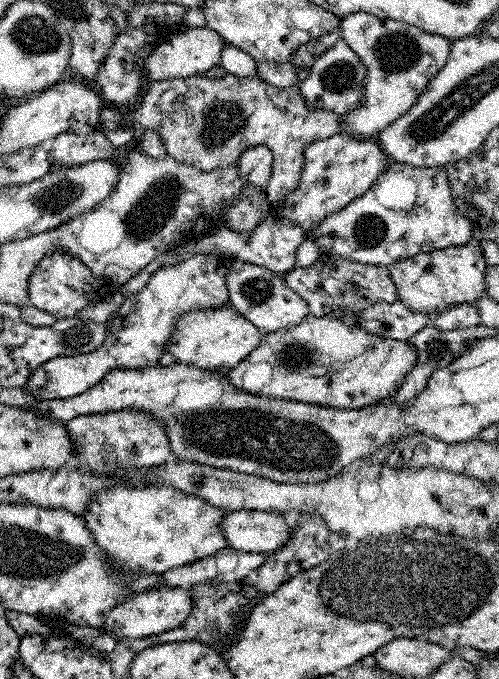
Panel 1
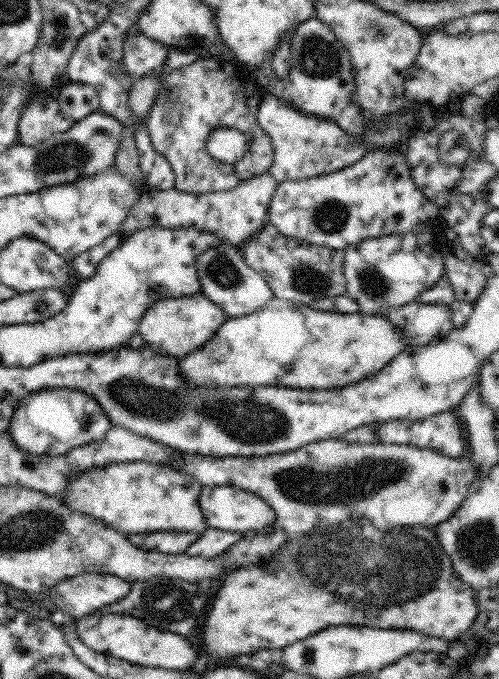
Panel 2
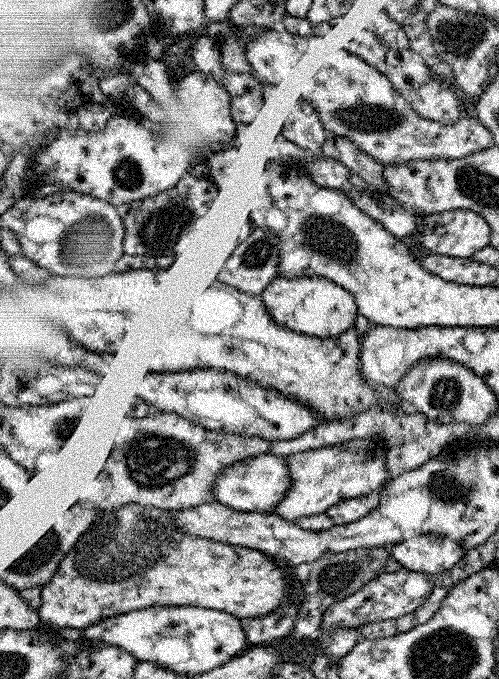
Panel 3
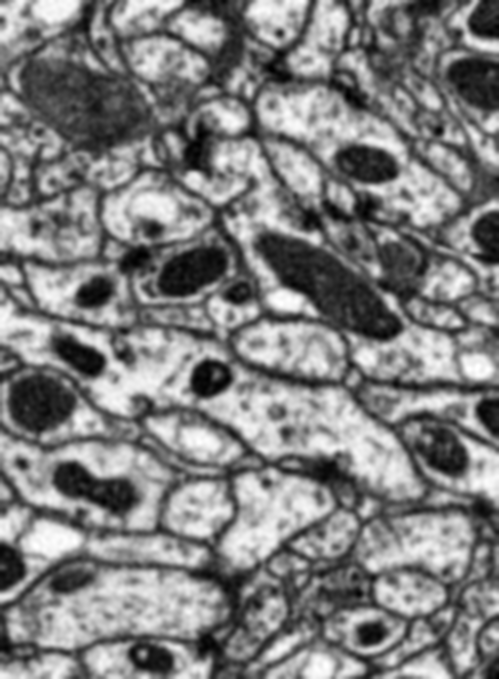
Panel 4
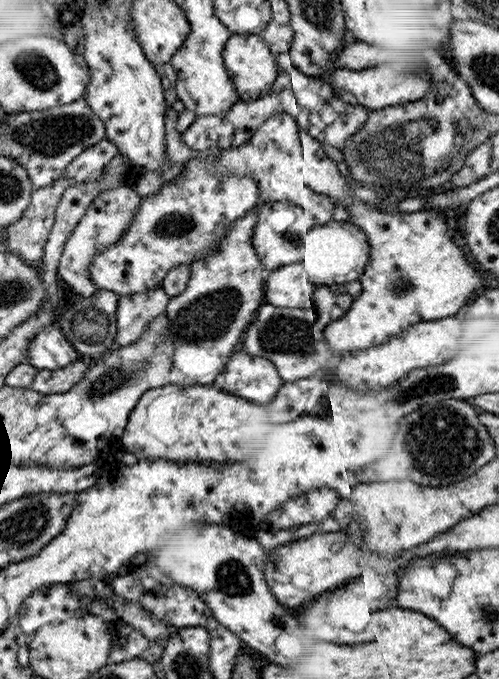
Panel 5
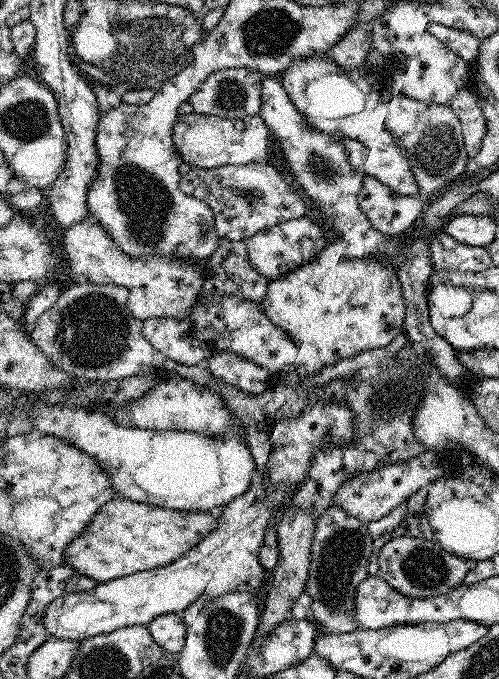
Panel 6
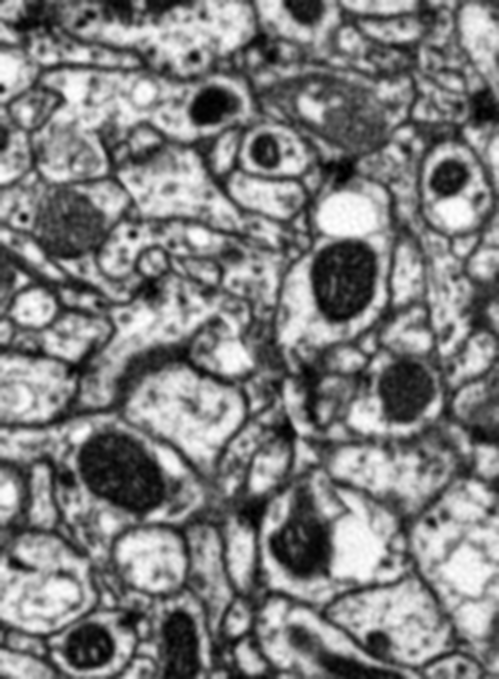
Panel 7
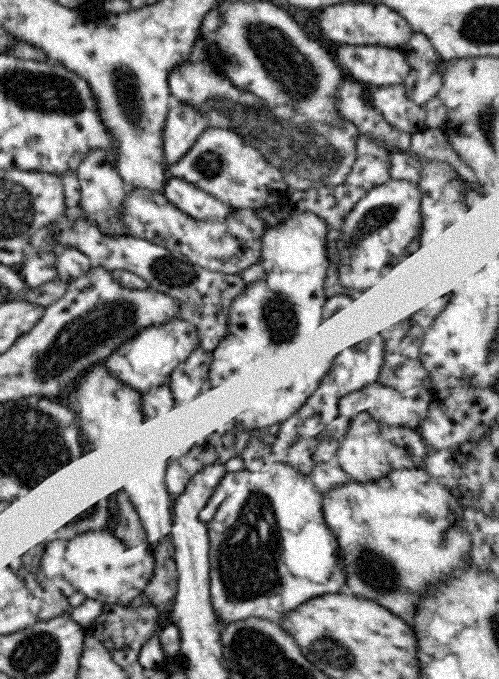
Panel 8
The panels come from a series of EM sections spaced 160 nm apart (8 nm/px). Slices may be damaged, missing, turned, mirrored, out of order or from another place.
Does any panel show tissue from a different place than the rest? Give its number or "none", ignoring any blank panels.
none

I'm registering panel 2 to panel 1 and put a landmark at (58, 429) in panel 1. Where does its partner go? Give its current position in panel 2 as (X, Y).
(20, 397)

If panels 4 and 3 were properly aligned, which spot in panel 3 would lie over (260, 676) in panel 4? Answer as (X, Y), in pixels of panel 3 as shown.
(302, 644)

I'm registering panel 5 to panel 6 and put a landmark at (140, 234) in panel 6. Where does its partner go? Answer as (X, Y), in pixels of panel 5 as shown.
(386, 347)

